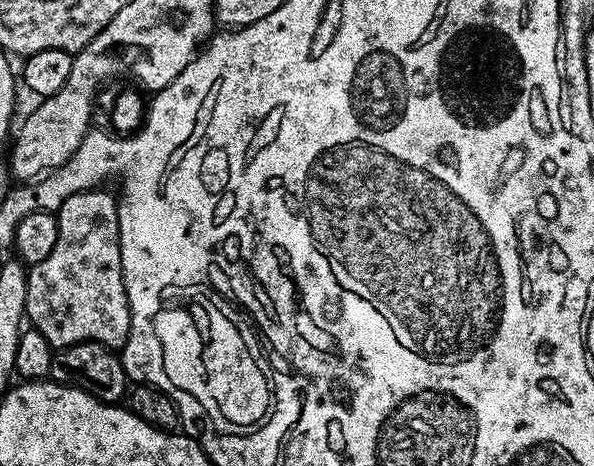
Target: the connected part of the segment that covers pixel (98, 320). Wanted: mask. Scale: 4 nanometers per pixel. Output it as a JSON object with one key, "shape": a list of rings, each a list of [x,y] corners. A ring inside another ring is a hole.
{"shape":[[[105,188],[80,190],[66,194],[63,204],[55,212],[59,224],[59,240],[51,248],[47,260],[28,267],[25,283],[25,318],[34,330],[47,336],[47,344],[54,351],[74,346],[80,342],[98,342],[110,348],[125,345],[131,328],[131,312],[125,291],[125,277],[121,271],[121,233],[117,198],[109,195]]]}

